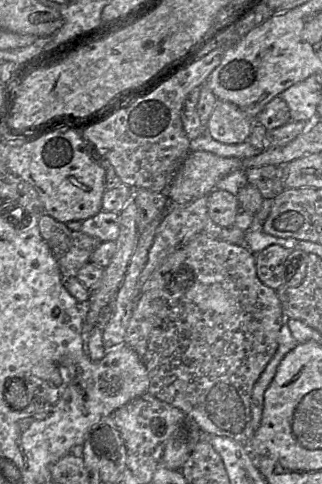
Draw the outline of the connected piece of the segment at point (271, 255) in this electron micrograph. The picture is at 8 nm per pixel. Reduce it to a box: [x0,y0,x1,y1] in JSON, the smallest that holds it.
[255,245,291,290]

